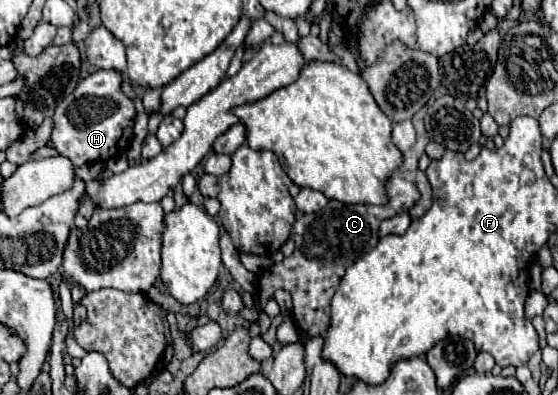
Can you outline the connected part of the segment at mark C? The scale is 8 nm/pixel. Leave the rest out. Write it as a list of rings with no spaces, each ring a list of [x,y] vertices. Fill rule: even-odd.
[[[399,176],[389,178],[387,206],[369,206],[369,204],[341,204],[337,200],[329,200],[325,210],[317,214],[303,214],[295,220],[291,228],[291,236],[295,240],[293,256],[275,264],[269,272],[259,278],[257,298],[265,306],[277,288],[289,290],[293,298],[293,318],[295,324],[305,336],[321,336],[329,326],[329,302],[333,290],[337,290],[341,276],[347,266],[351,266],[363,252],[373,250],[379,242],[379,224],[385,218],[393,218],[397,214],[409,212],[419,200],[419,190],[415,182],[407,182]],[[273,274],[273,278],[271,278]]]

